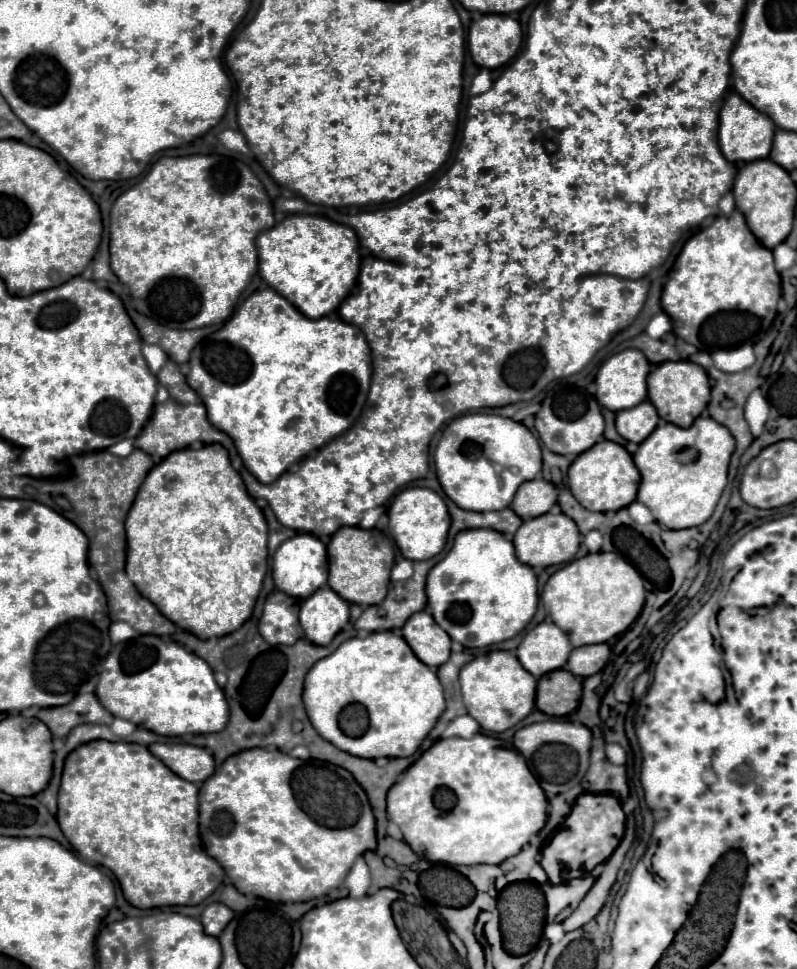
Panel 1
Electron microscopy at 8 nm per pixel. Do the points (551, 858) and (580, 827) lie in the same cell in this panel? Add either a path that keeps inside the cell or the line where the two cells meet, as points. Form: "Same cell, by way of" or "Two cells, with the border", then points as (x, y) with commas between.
Same cell, by way of (568, 844)

